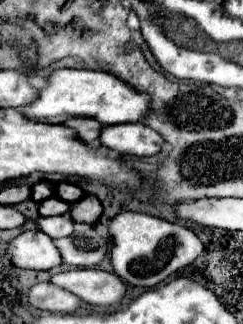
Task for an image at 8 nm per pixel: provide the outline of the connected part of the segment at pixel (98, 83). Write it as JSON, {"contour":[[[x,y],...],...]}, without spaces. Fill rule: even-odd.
{"contour":[[[60,68],[48,76],[48,84],[40,90],[38,98],[30,106],[22,106],[20,112],[38,122],[64,124],[66,118],[72,116],[88,116],[104,126],[122,124],[122,122],[138,122],[146,118],[150,110],[150,96],[132,90],[128,84],[122,84],[120,78],[108,72],[94,70],[76,70],[76,68]]]}

